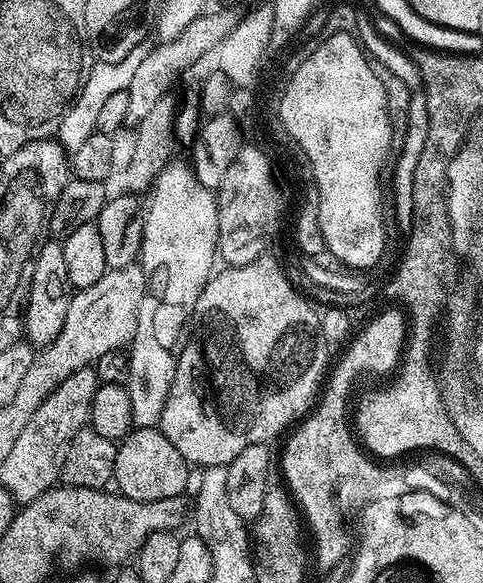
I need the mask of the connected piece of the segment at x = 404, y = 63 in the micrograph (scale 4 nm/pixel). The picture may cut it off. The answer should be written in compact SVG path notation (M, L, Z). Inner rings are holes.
M365 17L360 18L355 24L354 34L357 36L359 46L367 52L368 56L374 61L381 62L386 68L399 77L401 81L409 88L415 89L411 92L411 100L409 101L409 113L407 114L407 128L401 137L401 141L407 145L407 155L394 156L394 170L390 173L389 183L391 183L391 191L389 187L389 195L395 198L395 210L393 216L395 226L400 232L407 233L413 225L413 169L419 160L419 149L422 147L425 137L427 136L427 104L424 100L422 90L423 82L419 76L419 70L410 54L405 50L398 51L391 43L386 43L381 36L375 32L375 27Z

